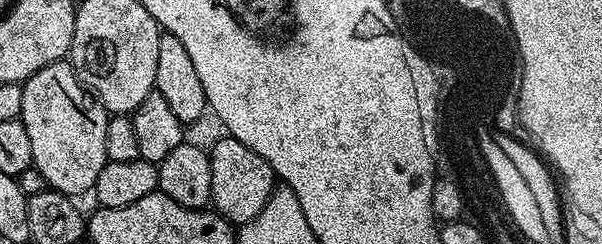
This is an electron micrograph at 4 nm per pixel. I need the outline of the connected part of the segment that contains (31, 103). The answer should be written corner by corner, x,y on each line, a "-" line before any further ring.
71,63
51,64
38,70
22,85
22,110
18,117
26,126
26,134
30,138
30,154
33,165
46,178
48,188
60,192
66,197
79,198
83,192
91,193
98,182
98,174
102,174
104,165
108,163
106,154
106,122
109,113
105,112
100,101
81,84

